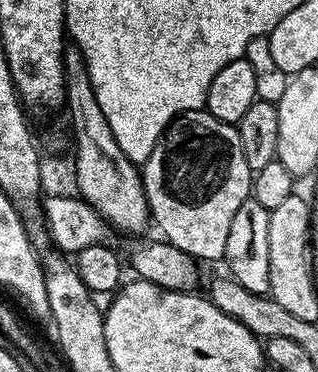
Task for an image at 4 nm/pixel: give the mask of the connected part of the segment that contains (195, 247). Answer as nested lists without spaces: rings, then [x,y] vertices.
[[[206,110],[185,112],[182,116],[175,117],[171,125],[163,131],[163,136],[159,143],[153,146],[153,154],[149,154],[149,158],[142,164],[141,175],[143,177],[143,189],[147,195],[149,216],[153,221],[154,227],[156,224],[163,231],[160,232],[162,239],[173,246],[177,246],[177,250],[185,250],[185,254],[195,257],[196,261],[222,261],[225,254],[225,242],[229,239],[229,225],[233,223],[233,217],[236,216],[238,208],[241,207],[241,202],[248,200],[253,192],[253,173],[249,170],[249,162],[245,162],[245,150],[241,150],[241,134],[238,127],[213,118],[213,114],[209,114]]]

